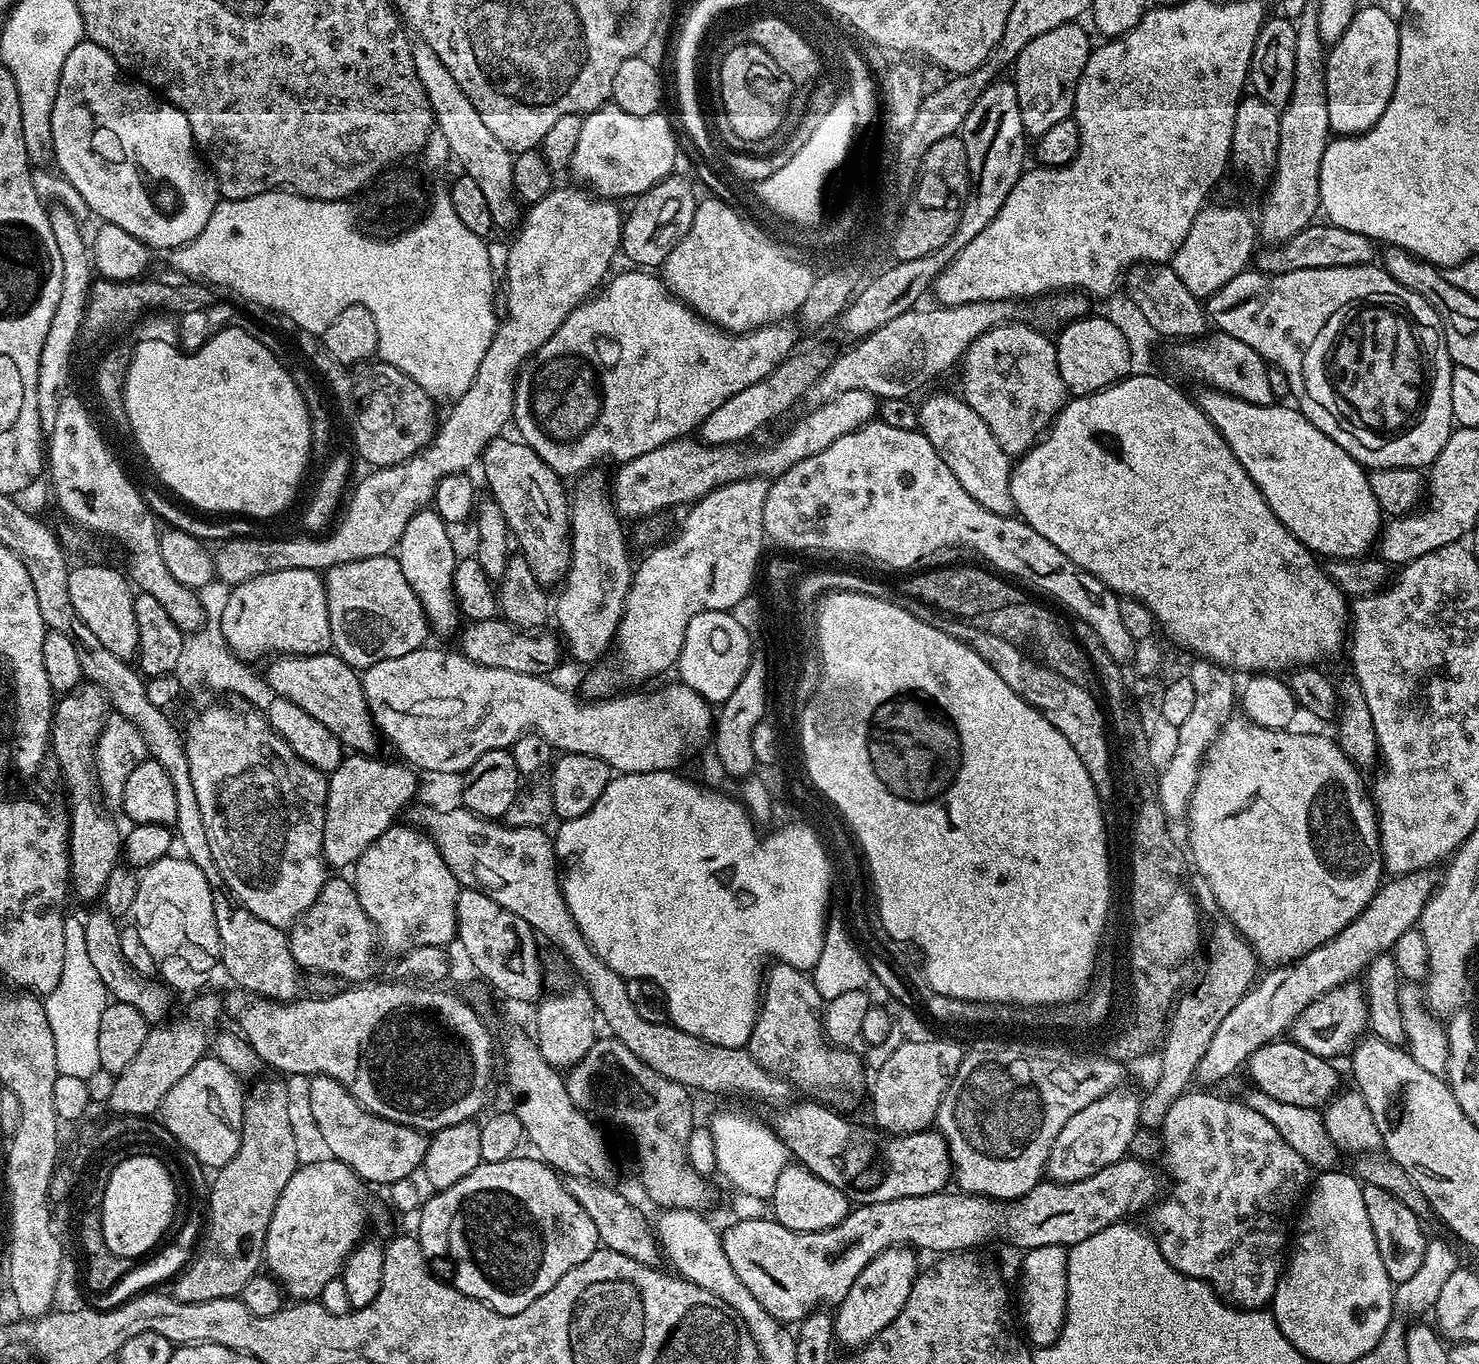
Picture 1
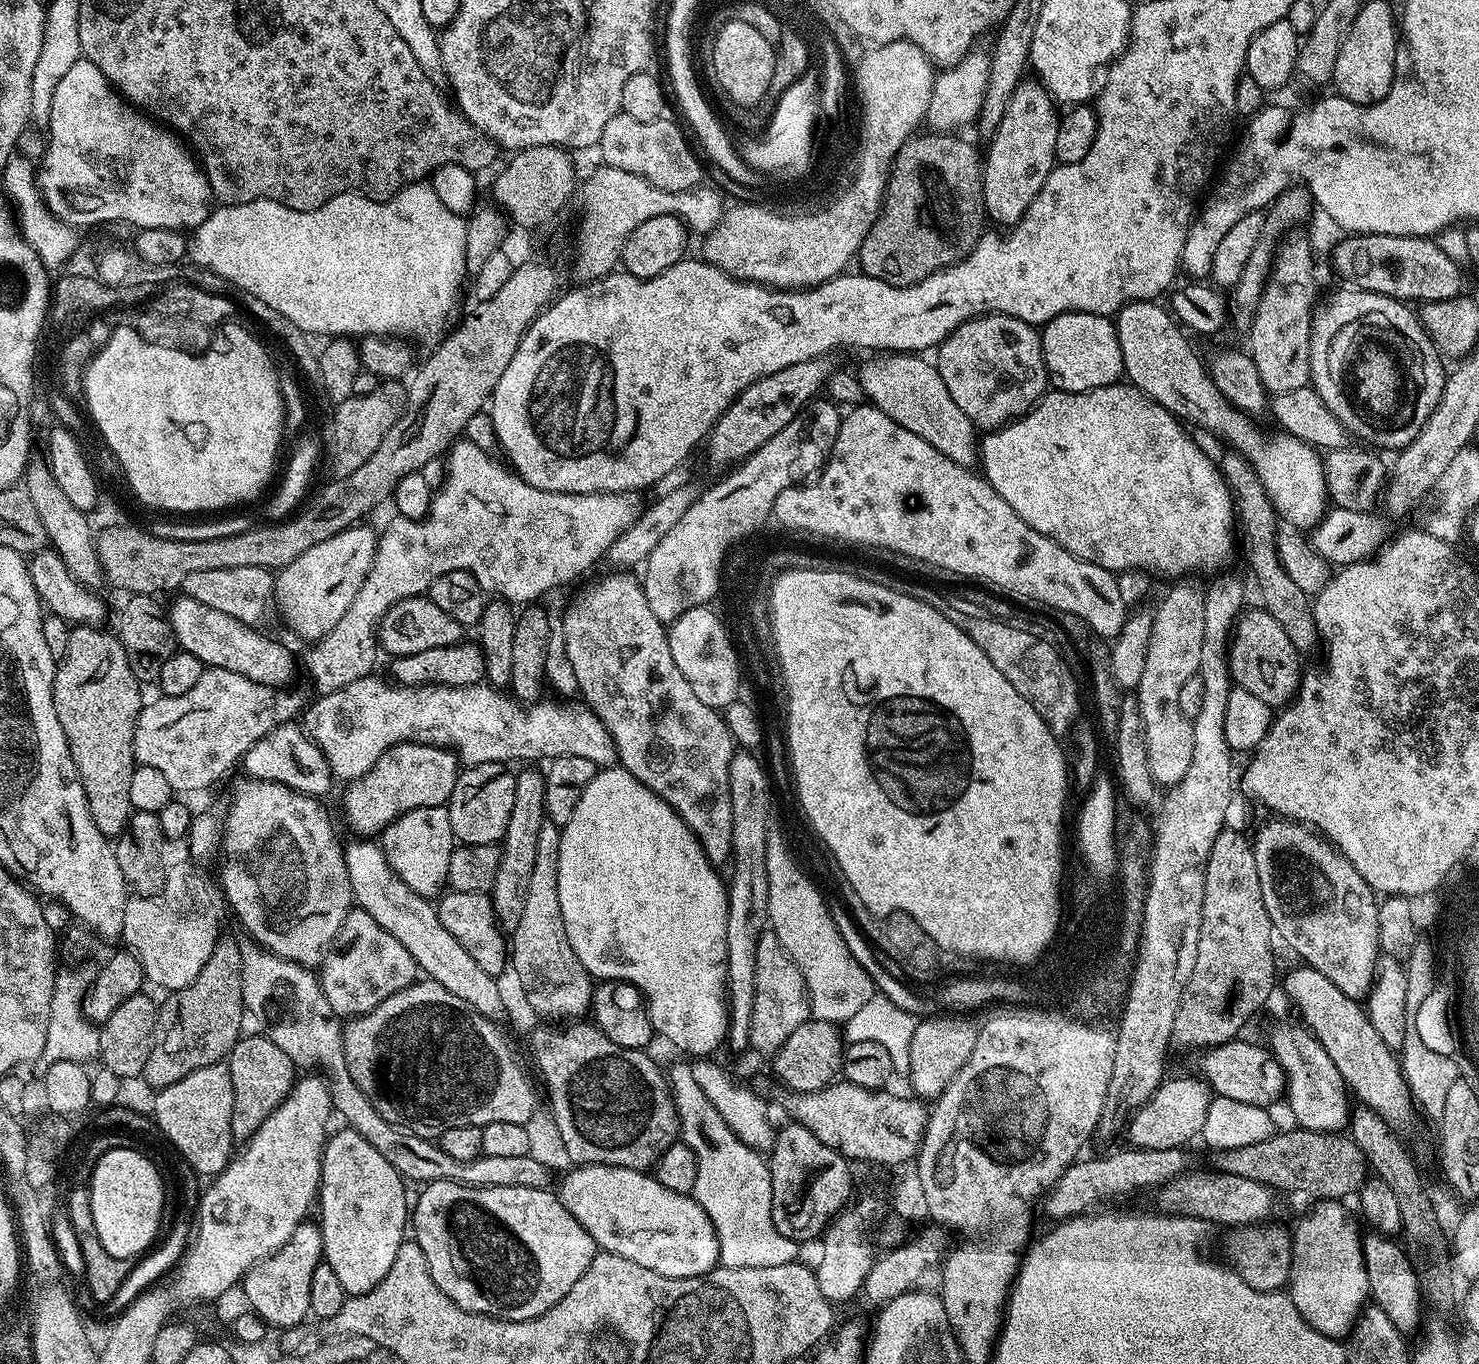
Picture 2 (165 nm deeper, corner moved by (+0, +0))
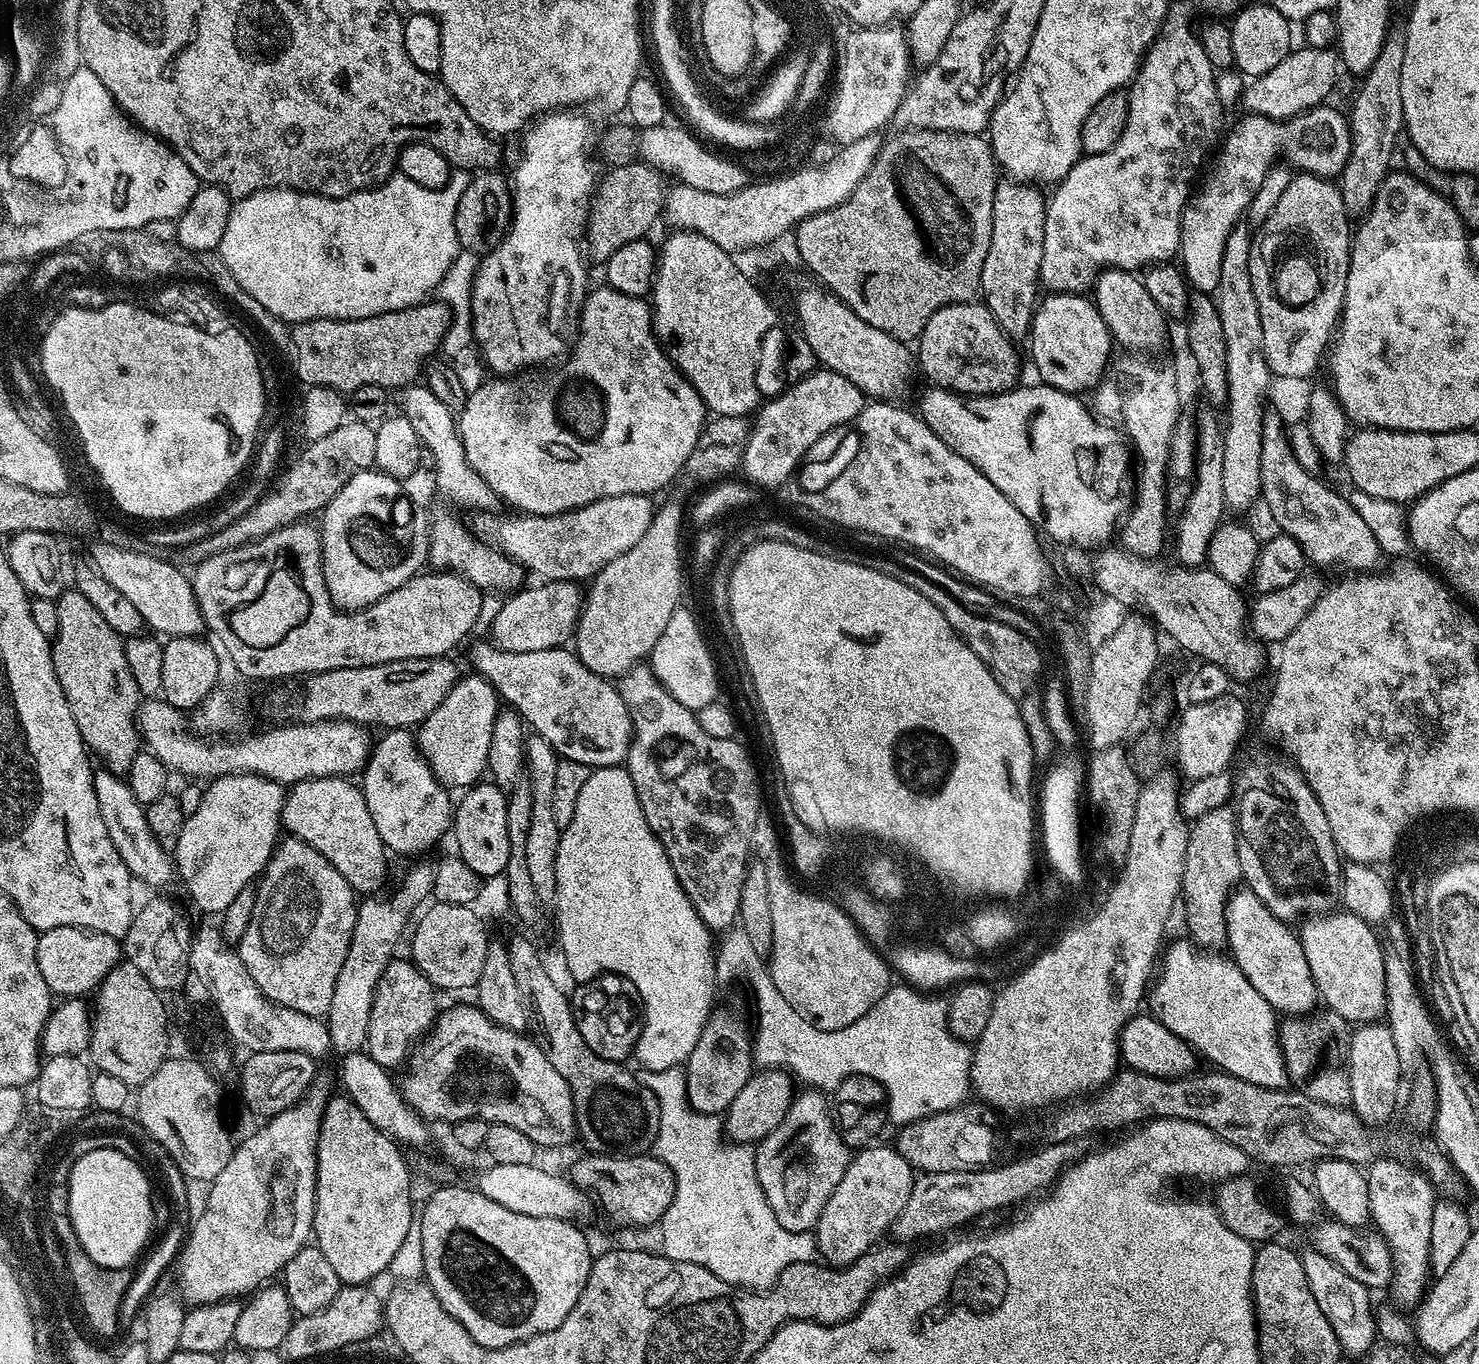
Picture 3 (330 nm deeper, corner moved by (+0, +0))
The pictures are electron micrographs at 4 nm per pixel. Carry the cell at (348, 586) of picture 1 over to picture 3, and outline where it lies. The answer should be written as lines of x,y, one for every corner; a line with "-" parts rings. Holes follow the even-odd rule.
485,642
473,646
472,664
479,675
485,676
492,683
501,701
511,711
518,713
535,735
550,742
557,757
582,762
590,770
614,768
627,761
628,747
632,741
632,723
626,710
626,702
622,702
617,685
611,679
594,674
594,670
587,668
576,657
575,651
561,646
550,650
526,650
526,654
514,654
497,648
491,642

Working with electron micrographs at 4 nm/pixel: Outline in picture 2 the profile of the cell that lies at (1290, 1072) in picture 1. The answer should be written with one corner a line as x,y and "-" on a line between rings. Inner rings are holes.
1237,1038
1234,1040
1225,1040
1223,1044
1214,1044
1203,1053
1204,1056
1200,1060
1200,1072
1205,1085
1215,1095
1225,1096
1226,1098
1234,1098
1236,1102
1246,1102
1247,1104
1259,1104
1261,1106
1271,1105
1271,1100
1276,1100
1285,1095
1286,1085
1284,1083
1284,1071
1276,1057
1273,1056
1265,1047
1258,1048
1251,1044
1245,1038

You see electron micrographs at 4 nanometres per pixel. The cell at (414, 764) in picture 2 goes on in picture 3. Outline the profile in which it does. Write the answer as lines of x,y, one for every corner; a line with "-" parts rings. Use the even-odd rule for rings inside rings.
471,675
457,679
450,694
442,698
434,714
427,716
415,733
416,747
432,767
434,778
449,790
467,790
487,773
490,734
494,734
496,716
502,711
500,695
492,683
485,676

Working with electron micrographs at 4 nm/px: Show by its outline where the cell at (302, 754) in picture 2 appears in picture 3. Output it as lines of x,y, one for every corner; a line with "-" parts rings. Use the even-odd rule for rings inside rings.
249,772
218,776
204,788
198,810
184,817
184,825
174,851
175,871
179,879
180,876
184,879
193,902
202,911
221,914
241,893
243,887
251,885
263,873
282,832
280,815
284,809
285,795
285,785

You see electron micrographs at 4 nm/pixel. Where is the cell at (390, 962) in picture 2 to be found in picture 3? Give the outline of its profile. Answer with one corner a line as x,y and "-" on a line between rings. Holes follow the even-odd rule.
393,958
390,961
382,978
378,978
368,1027
366,1051
374,1062
378,1062
378,1066
395,1070
407,1061
414,1045
436,1020
438,1007
435,995
432,984
416,969
411,959

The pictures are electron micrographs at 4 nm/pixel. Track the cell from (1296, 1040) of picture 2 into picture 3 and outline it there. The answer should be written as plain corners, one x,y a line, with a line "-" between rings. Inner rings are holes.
1183,938
1167,945
1160,967
1148,992
1151,1013
1172,1033
1188,1043
1193,1052
1209,1060
1221,1072
1229,1072
1242,1082
1254,1082
1263,1088
1284,1088
1289,1083
1288,1070
1280,1049
1278,1013
1275,1008
1246,982
1246,974
1227,955
1196,947
1191,939

